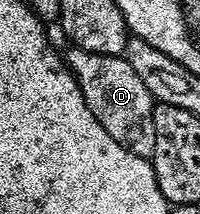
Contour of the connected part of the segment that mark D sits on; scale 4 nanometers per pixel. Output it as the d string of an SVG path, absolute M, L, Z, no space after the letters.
M75 47L69 50L69 53L66 53L68 69L80 84L86 107L90 107L98 123L106 127L110 139L114 139L114 143L122 143L122 147L126 147L126 151L134 155L151 158L154 151L154 98L146 83L138 79L134 67L130 67L130 63L122 55L98 55Z

